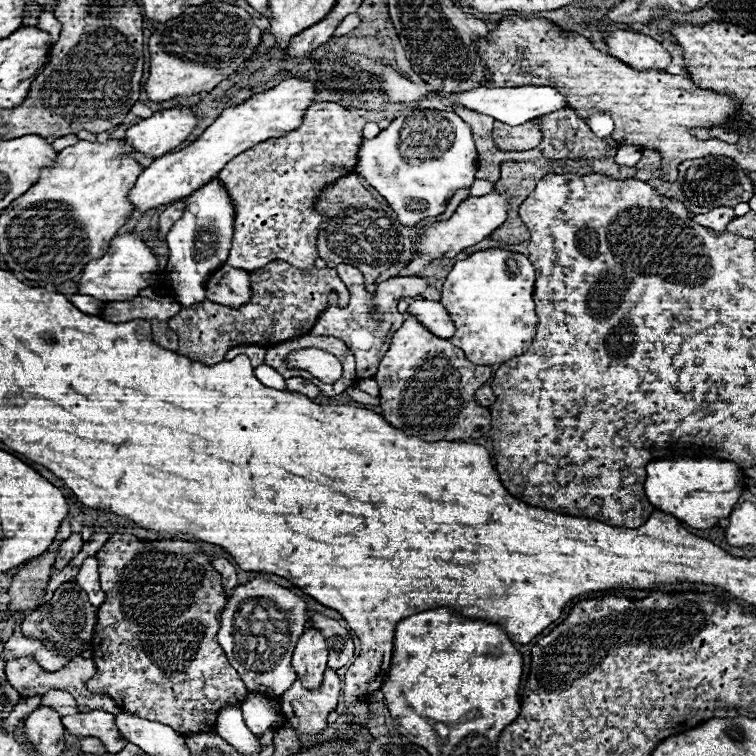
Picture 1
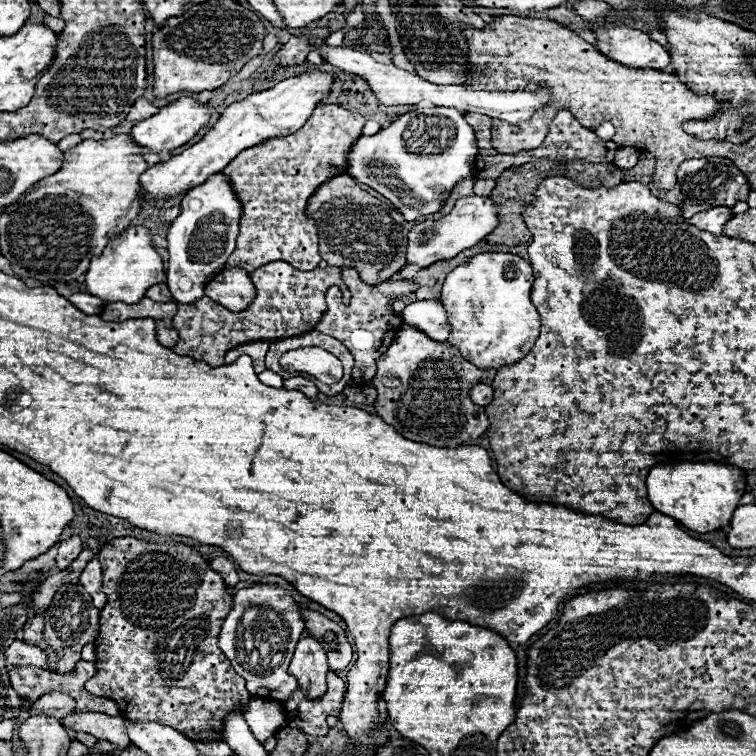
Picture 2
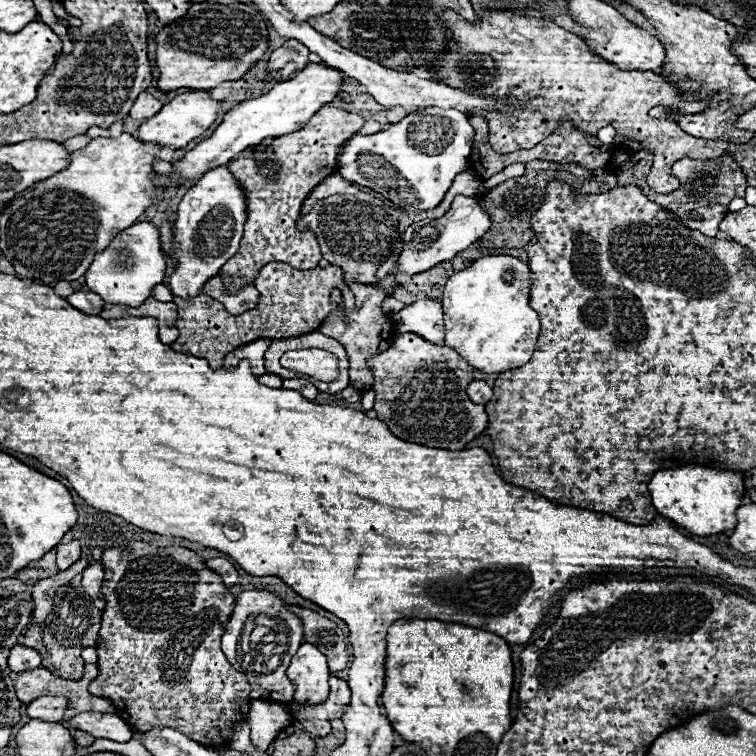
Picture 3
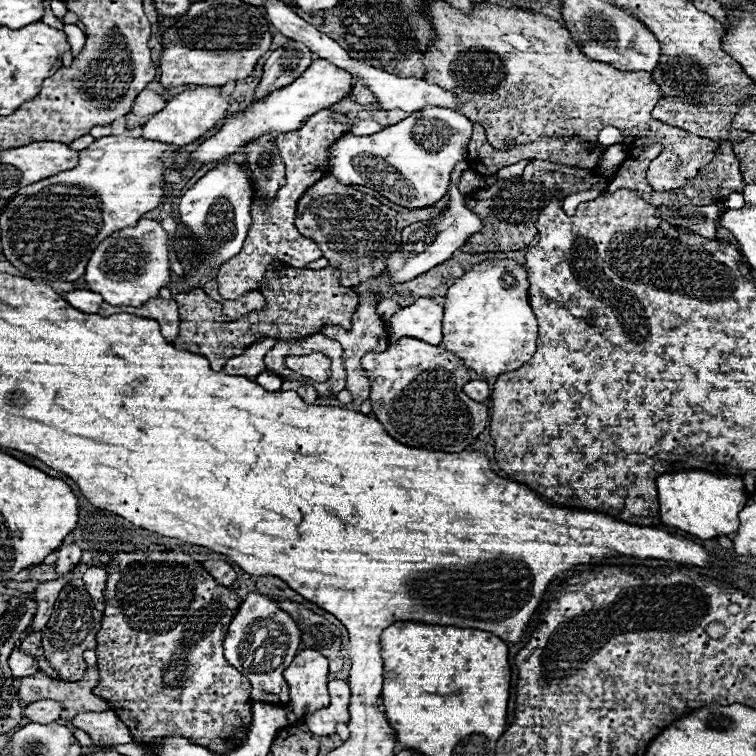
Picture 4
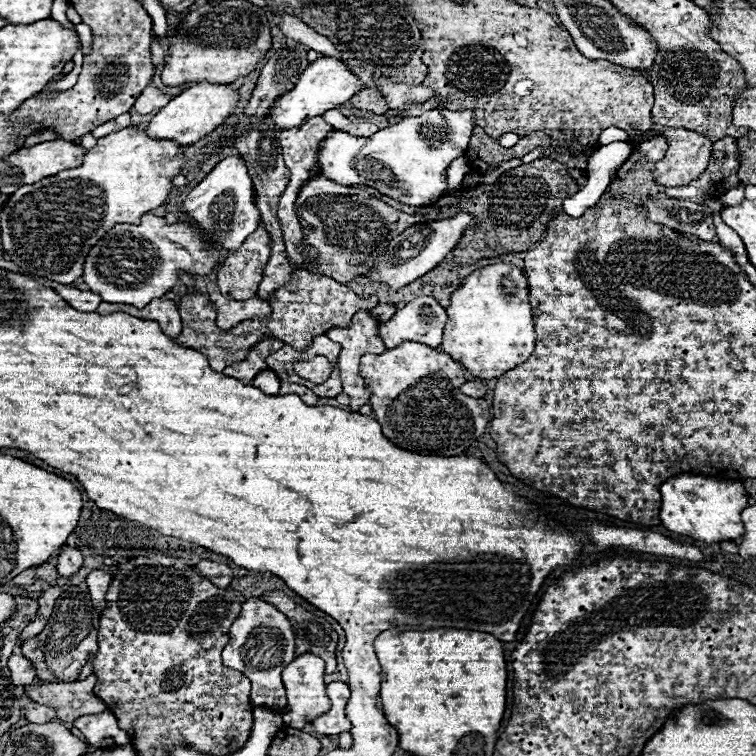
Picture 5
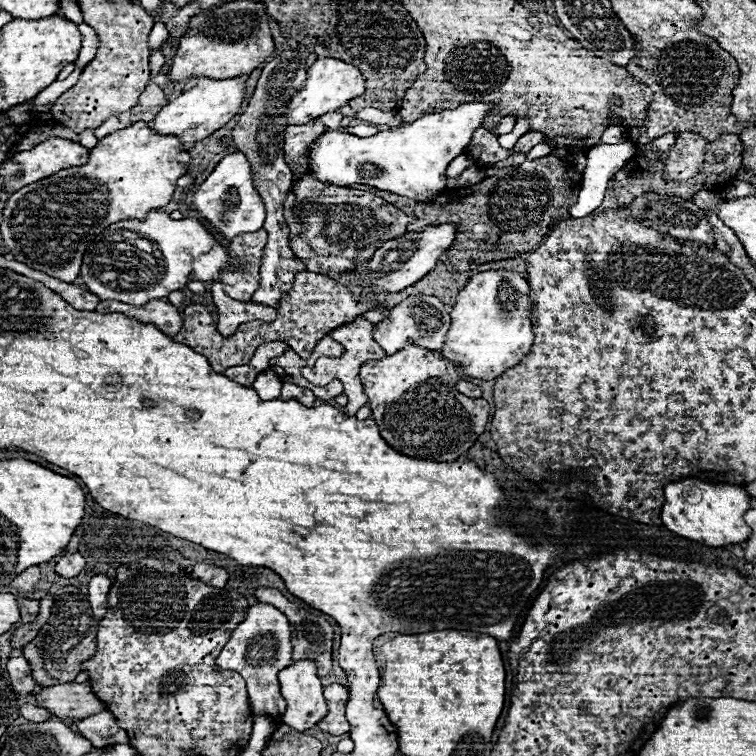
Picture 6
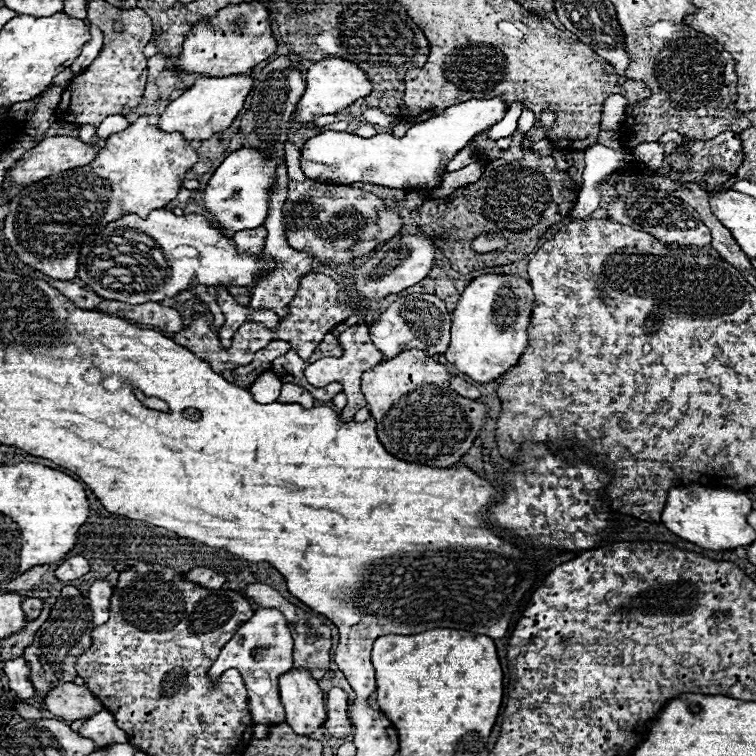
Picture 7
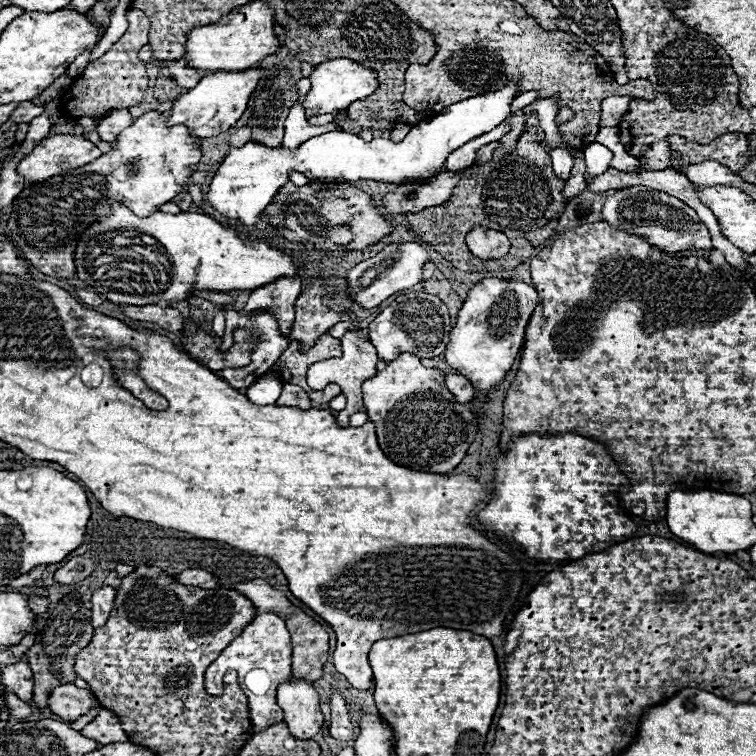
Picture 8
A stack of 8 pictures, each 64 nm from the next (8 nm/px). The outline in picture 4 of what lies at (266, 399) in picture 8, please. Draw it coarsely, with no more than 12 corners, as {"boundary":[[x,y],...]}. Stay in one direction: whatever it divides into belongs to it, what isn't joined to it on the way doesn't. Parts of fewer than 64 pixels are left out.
{"boundary":[[272,372],[256,378],[262,388],[280,390],[282,380]]}

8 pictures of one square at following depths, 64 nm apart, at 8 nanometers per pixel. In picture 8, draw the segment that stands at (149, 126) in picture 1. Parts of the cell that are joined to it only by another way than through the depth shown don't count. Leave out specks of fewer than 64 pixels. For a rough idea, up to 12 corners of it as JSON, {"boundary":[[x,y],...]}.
{"boundary":[[260,70],[206,74],[168,126],[212,138],[236,124]]}

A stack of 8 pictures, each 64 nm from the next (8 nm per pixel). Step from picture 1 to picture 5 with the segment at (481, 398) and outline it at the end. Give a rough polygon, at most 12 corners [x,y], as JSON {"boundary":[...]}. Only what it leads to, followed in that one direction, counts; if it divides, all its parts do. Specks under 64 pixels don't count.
{"boundary":[[466,382],[460,390],[472,398],[484,398],[484,382]]}

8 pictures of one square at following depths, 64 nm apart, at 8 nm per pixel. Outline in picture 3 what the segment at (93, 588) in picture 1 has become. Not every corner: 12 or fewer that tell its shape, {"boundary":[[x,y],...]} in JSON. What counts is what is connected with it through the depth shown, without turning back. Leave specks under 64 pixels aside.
{"boundary":[[94,562],[82,572],[82,586],[104,608],[100,592],[104,582],[102,564]]}

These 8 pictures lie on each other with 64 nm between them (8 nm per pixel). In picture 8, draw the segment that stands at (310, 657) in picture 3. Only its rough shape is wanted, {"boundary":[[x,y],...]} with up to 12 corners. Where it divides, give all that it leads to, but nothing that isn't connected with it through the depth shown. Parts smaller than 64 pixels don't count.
{"boundary":[[312,682],[278,686],[278,706],[292,736],[310,740],[324,724]]}

